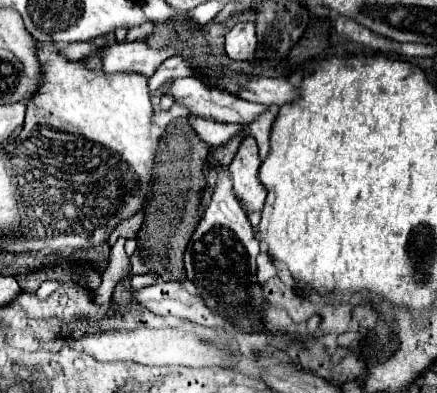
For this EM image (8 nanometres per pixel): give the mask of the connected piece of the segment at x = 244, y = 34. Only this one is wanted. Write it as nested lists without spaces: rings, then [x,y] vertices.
[[[252,22],[236,24],[224,42],[224,52],[232,60],[254,60],[256,56],[256,34]]]

